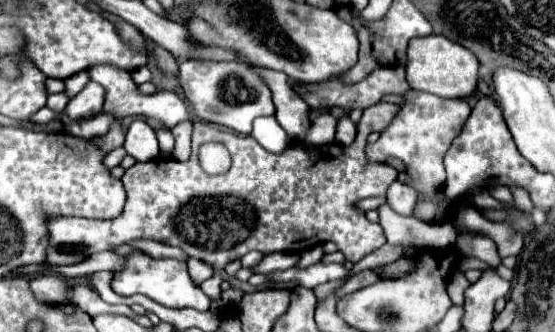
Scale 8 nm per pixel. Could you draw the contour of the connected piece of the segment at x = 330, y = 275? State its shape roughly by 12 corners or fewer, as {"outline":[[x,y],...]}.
{"outline":[[316,263],[306,269],[272,271],[272,281],[296,281],[314,289],[338,281],[348,271],[340,263]]}

